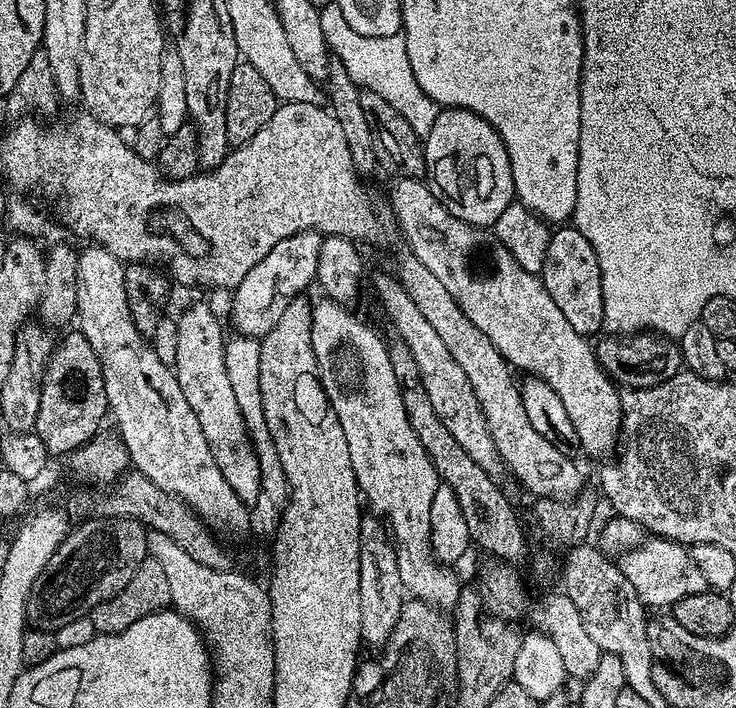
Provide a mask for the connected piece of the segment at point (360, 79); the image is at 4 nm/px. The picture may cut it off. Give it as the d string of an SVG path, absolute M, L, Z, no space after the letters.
M336 3L320 9L322 18L322 34L326 34L326 42L331 55L346 66L346 74L361 90L378 94L378 98L386 98L406 122L410 122L410 130L421 138L430 134L434 126L438 106L424 93L422 86L414 78L414 70L410 70L410 58L406 54L406 42L403 35L397 34L386 38L366 38L366 34L358 34L358 30L350 30L350 22L342 18L342 10Z

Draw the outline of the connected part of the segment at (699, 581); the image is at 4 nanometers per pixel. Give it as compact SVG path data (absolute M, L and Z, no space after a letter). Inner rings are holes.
M645 539L623 553L618 563L622 574L626 574L630 586L634 586L640 601L649 609L668 610L683 596L709 591L706 577L702 574L702 570L698 570L698 566L694 566L694 558L690 558L688 548L683 544L677 544L674 540Z

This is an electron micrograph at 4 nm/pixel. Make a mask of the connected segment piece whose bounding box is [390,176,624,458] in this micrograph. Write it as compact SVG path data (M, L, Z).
M401 176L391 183L390 207L399 235L404 235L404 240L408 243L407 251L416 256L418 262L422 262L422 266L426 266L426 270L434 274L434 278L442 281L442 286L450 290L450 298L458 302L462 314L470 318L470 322L474 322L474 326L478 326L478 330L482 330L482 334L486 334L490 342L494 342L494 346L513 369L525 368L525 373L540 376L550 386L554 386L554 392L558 394L558 398L562 398L562 406L566 406L570 422L574 422L574 430L578 430L581 449L592 456L611 457L620 443L620 423L624 417L620 405L621 393L612 377L596 360L595 347L585 336L578 334L578 330L574 330L570 322L566 322L562 310L558 310L554 298L550 298L543 279L537 273L522 270L510 250L506 250L506 246L496 237L495 231L476 228L473 224L454 218L454 214L450 214L446 206L438 202L423 179Z

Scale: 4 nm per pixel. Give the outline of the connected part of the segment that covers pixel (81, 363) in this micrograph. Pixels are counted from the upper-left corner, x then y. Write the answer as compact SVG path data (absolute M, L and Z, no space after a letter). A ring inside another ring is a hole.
M78 330L55 345L53 354L44 367L44 381L40 387L40 409L34 433L53 457L71 454L87 444L101 431L100 423L109 415L106 386L98 354Z

